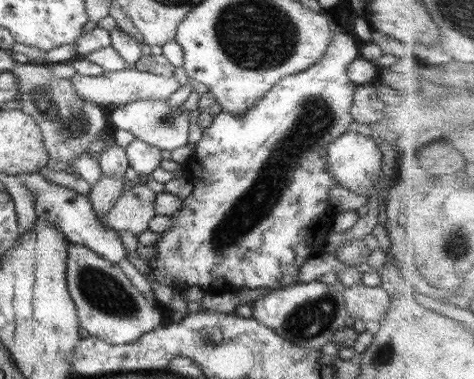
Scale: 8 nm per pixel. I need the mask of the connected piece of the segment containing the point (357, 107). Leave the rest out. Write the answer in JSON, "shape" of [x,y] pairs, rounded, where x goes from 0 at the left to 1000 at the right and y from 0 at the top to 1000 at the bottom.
{"shape":[[[793,219],[764,222],[747,232],[738,298],[745,303],[745,319],[766,327],[802,322],[812,311],[812,288],[819,280],[821,266],[802,264],[793,243]]]}

